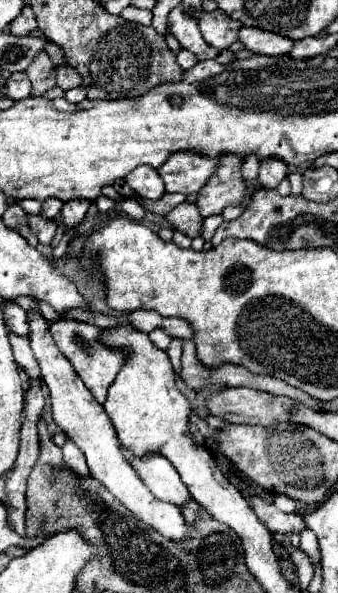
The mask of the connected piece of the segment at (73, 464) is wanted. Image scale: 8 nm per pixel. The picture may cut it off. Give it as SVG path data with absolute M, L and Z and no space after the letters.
M68 439L66 441L66 445L62 447L62 451L64 451L64 463L66 463L66 467L70 469L70 471L74 471L78 477L82 477L82 479L86 479L86 477L90 477L90 471L88 471L88 465L86 465L86 459L84 459L84 453Z

